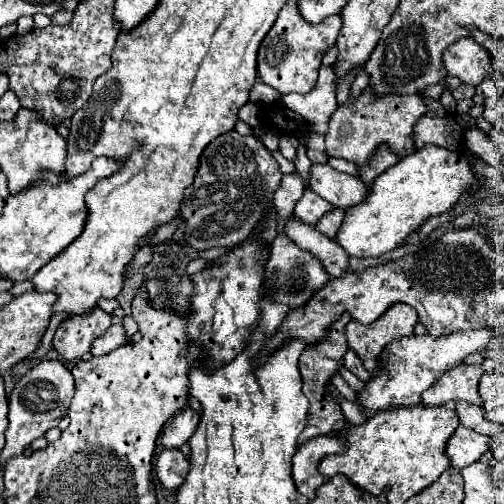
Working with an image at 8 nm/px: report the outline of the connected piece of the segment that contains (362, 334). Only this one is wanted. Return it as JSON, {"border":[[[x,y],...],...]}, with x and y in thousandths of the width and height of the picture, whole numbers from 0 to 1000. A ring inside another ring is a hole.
{"border":[[[780,603],[760,627],[736,643],[716,643],[696,635],[685,647],[685,667],[692,690],[708,698],[720,726],[732,738],[748,738],[752,698],[784,671],[815,667],[827,643],[827,615],[812,603]]]}

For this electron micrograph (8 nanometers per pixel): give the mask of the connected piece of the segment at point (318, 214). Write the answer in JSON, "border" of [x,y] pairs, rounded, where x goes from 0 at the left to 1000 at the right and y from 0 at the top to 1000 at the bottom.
{"border":[[[605,377],[605,385],[597,389],[597,397],[585,405],[581,425],[601,437],[605,444],[629,444],[645,425],[653,425],[665,409],[645,401],[641,393],[633,393],[625,381]]]}

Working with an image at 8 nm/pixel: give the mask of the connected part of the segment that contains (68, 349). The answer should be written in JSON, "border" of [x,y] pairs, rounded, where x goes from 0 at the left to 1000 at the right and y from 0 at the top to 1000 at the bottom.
{"border":[[[188,607],[177,623],[137,627],[117,643],[105,667],[105,690],[133,718],[157,714],[165,702],[177,698],[181,679],[200,667],[216,647],[220,623],[204,619],[196,607]]]}

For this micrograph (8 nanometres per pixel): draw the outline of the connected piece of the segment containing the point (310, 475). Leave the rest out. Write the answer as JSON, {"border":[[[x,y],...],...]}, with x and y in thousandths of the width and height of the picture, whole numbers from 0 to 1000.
{"border":[[[685,837],[685,849],[673,861],[629,865],[605,881],[597,881],[581,905],[581,952],[589,972],[613,992],[625,988],[625,976],[649,948],[629,933],[637,913],[649,901],[673,901],[688,893],[688,857],[700,849],[696,837]]]}

